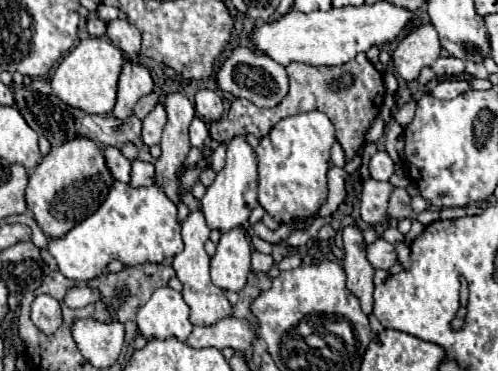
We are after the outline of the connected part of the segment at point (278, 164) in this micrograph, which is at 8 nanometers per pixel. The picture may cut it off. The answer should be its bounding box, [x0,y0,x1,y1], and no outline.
[257,111,335,223]

